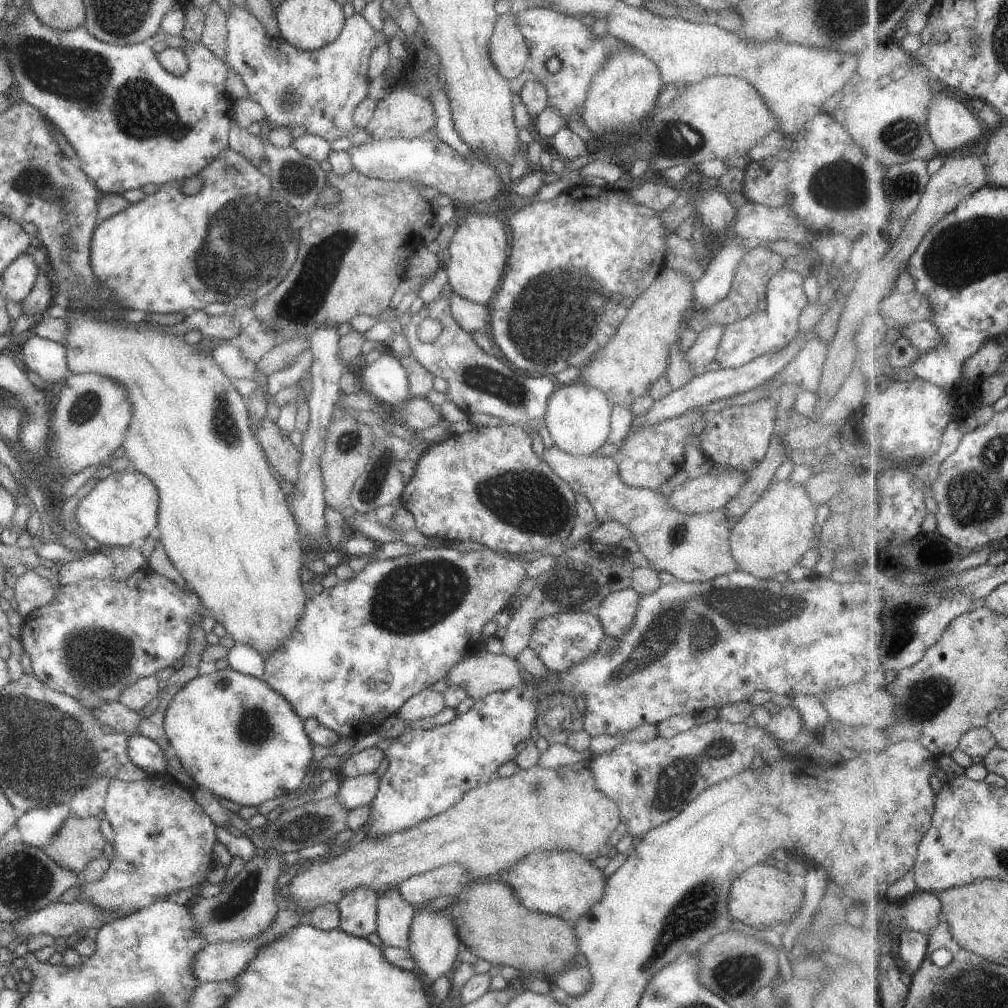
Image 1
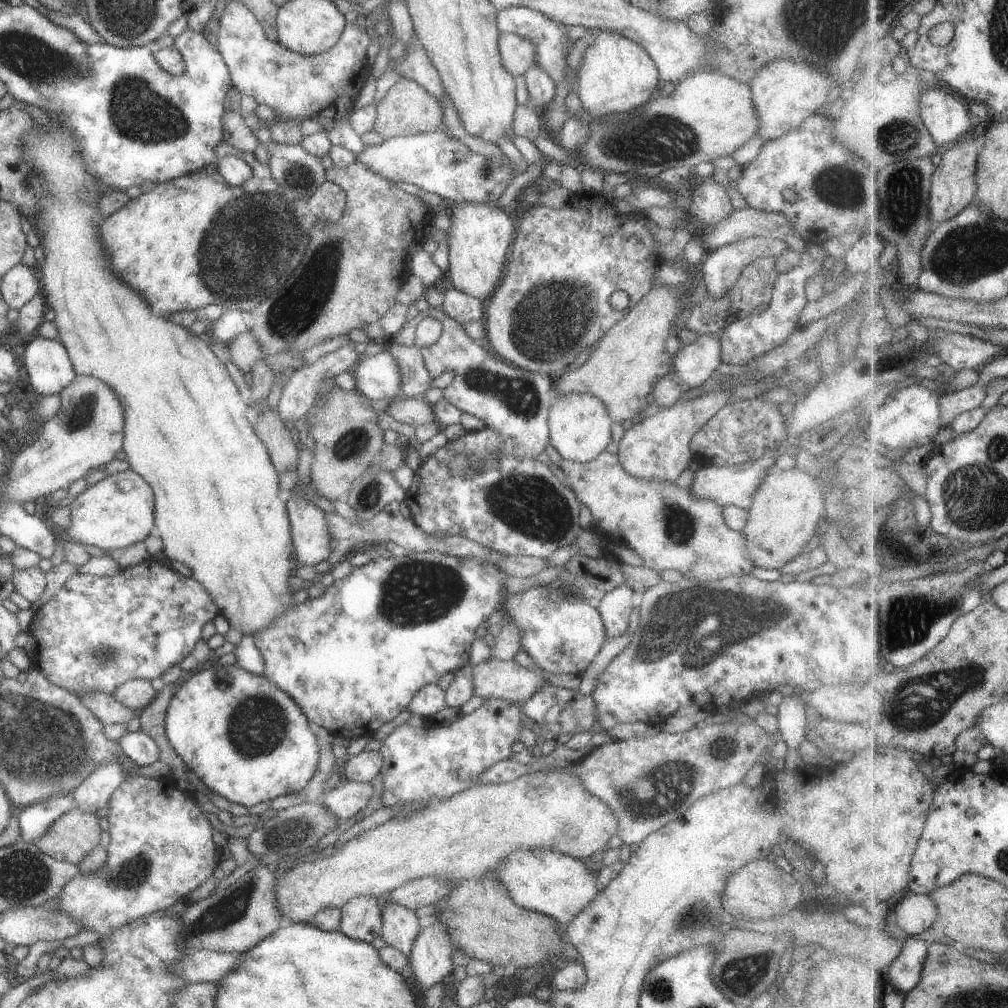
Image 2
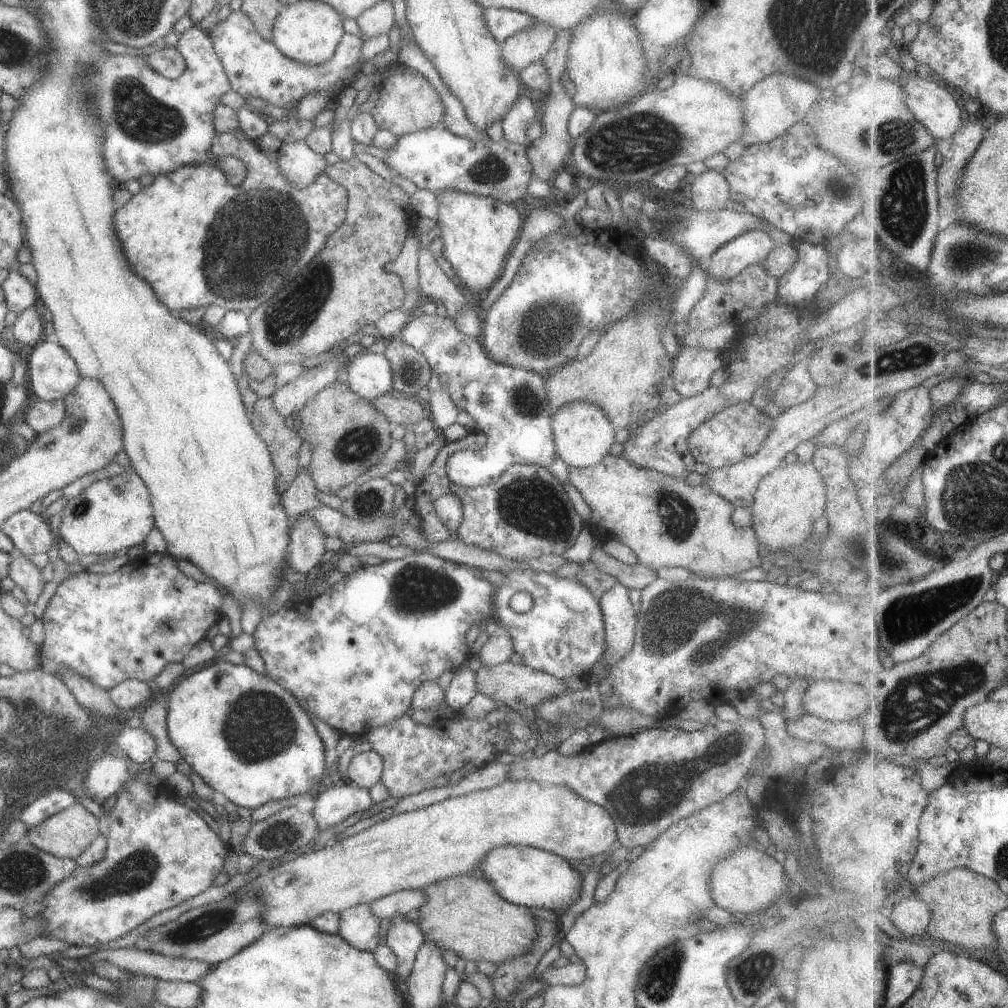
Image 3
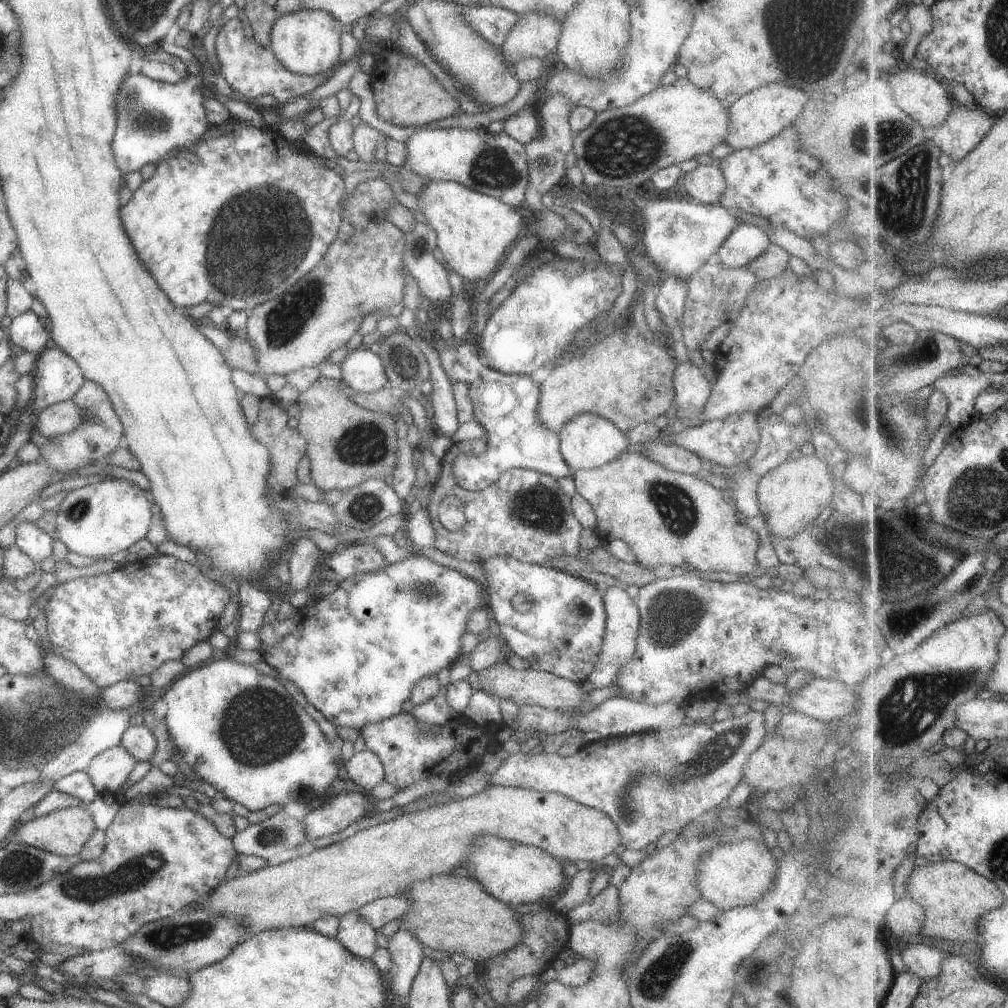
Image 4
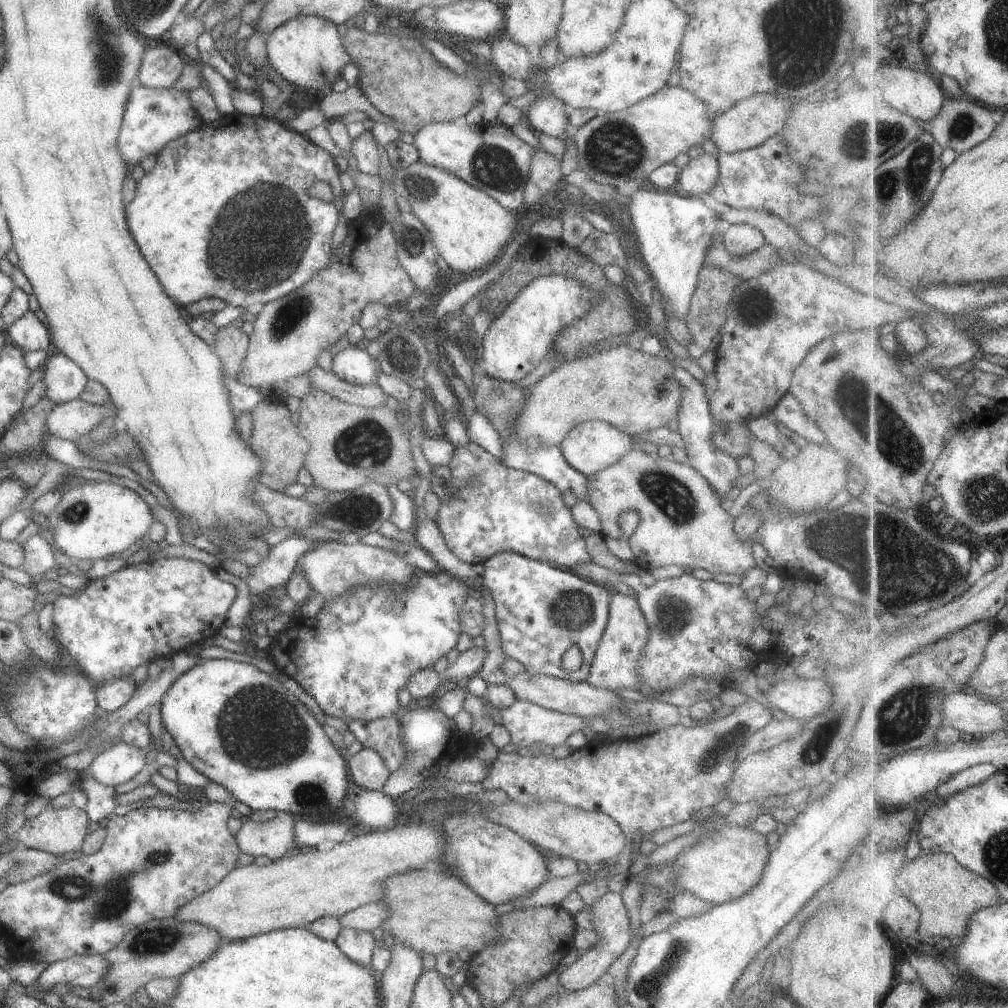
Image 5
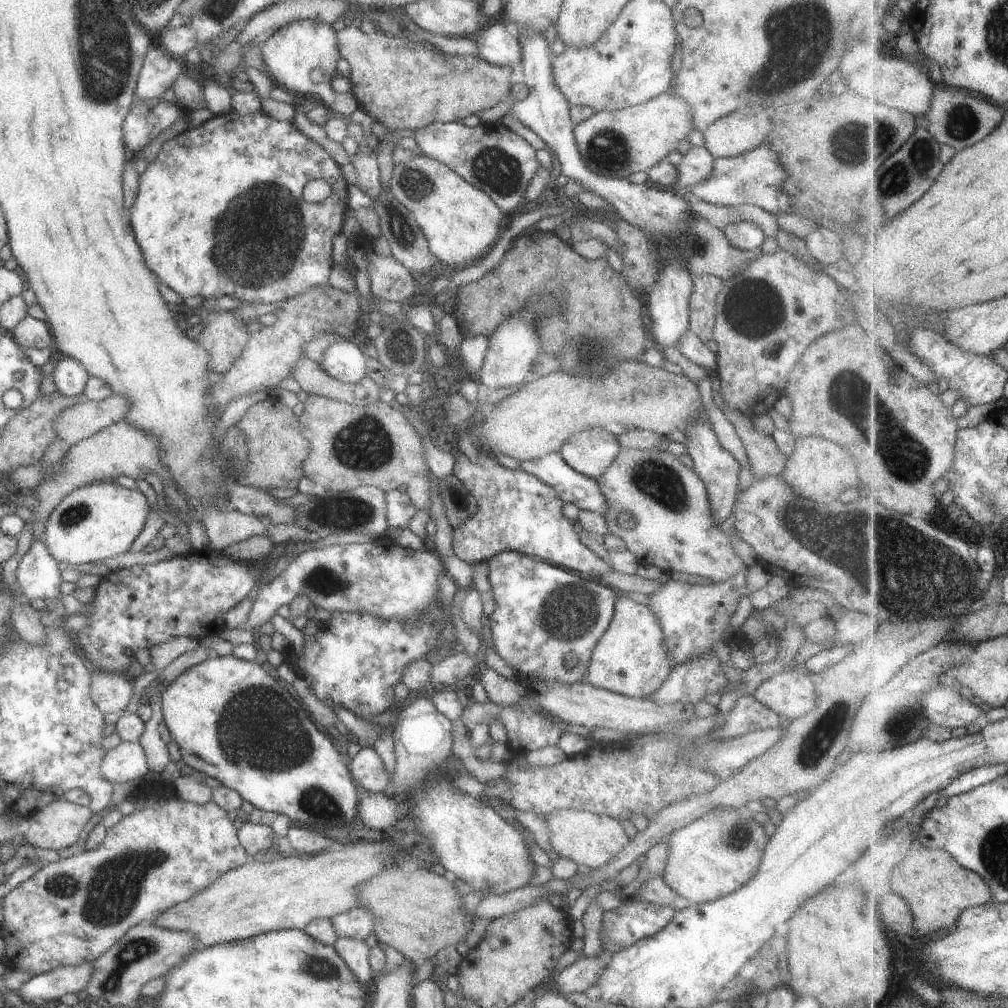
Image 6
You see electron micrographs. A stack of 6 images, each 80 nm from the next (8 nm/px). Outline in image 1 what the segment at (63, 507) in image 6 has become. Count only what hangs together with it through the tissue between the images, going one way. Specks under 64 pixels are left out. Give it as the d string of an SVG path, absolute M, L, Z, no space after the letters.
M126 468L112 471L97 482L83 498L76 500L74 520L79 528L96 540L102 547L126 547L134 542L142 542L149 531L156 526L158 494L154 484L139 471Z

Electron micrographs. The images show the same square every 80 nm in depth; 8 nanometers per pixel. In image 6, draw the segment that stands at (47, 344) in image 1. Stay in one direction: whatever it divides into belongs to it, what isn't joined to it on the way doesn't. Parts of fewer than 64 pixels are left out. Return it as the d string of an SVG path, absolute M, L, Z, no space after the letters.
M65 357L54 362L50 372L54 391L64 397L77 397L83 390L89 375L72 358Z

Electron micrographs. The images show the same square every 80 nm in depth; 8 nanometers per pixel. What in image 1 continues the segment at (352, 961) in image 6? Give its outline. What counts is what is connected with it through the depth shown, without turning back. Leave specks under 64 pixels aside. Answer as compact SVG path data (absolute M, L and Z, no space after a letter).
M365 887L343 894L336 902L340 916L337 929L359 938L375 932L377 897L374 890Z

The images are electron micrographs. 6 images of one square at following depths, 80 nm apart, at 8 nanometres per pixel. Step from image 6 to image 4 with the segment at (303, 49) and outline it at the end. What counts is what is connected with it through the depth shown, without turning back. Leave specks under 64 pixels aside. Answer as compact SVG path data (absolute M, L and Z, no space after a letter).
M299 9L279 15L269 29L268 47L282 68L300 75L318 75L339 66L340 34L343 26L322 10Z

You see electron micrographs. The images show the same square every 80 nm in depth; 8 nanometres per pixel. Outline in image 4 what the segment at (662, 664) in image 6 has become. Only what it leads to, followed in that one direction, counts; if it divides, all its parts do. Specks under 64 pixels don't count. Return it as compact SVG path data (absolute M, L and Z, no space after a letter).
M619 584L607 587L607 590L602 594L602 603L605 613L602 643L591 672L581 682L581 688L584 693L595 688L611 685L617 676L617 671L620 671L620 668L632 657L635 650L639 615L633 599L625 592L625 587Z

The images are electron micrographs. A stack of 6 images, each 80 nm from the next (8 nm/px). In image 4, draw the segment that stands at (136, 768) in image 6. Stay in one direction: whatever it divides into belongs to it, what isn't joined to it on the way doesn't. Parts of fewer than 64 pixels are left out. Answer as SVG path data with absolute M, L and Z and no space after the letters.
M117 744L94 756L85 772L96 792L114 792L127 780L136 761L139 760Z

